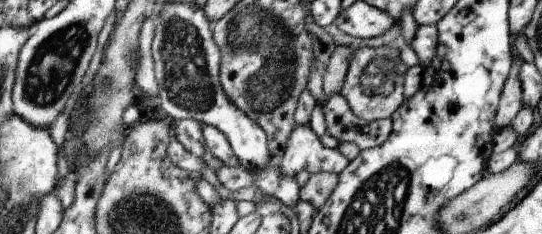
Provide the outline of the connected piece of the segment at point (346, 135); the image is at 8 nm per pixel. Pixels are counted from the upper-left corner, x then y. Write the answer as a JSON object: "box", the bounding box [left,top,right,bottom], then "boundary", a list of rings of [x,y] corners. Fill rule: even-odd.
{"box":[322,93,393,151],"boundary":[[[342,93],[329,95],[322,111],[328,135],[341,143],[356,143],[362,151],[385,145],[393,131],[391,118],[369,122],[359,117]]]}

